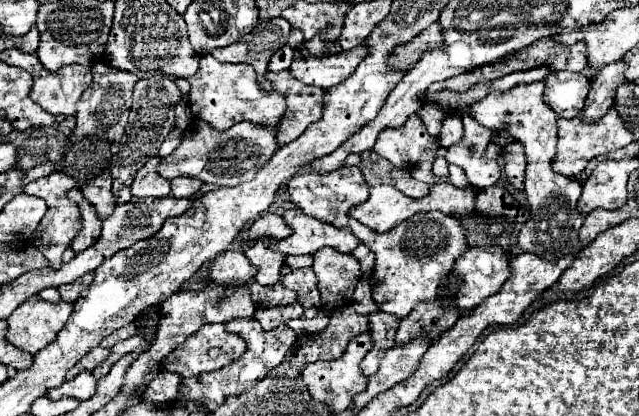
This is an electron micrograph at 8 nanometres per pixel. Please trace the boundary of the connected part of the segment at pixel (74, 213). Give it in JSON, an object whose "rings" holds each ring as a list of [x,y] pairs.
{"rings":[[[60,171],[60,173],[52,173],[50,177],[44,177],[42,181],[34,181],[30,185],[26,185],[26,189],[22,189],[28,195],[36,195],[36,197],[44,199],[46,205],[48,205],[48,211],[46,211],[44,219],[40,221],[40,225],[36,229],[36,235],[32,237],[32,245],[38,247],[44,253],[44,257],[48,259],[48,263],[50,263],[52,269],[60,269],[60,265],[62,265],[62,259],[60,257],[70,247],[70,241],[78,233],[78,225],[80,225],[78,205],[72,203],[66,196],[67,192],[76,185],[76,179],[72,179],[70,175],[66,175],[64,171]]]}

